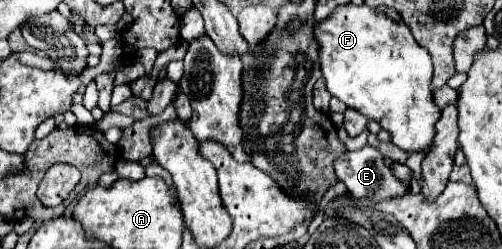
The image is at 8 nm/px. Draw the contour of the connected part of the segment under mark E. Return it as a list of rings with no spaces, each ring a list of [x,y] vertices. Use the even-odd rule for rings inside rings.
[[[366,144],[362,150],[356,152],[344,152],[336,162],[334,162],[334,170],[338,180],[342,180],[348,188],[348,192],[356,198],[370,198],[374,202],[382,202],[386,198],[400,198],[404,194],[408,194],[410,186],[408,182],[398,180],[392,170],[384,164],[384,156],[370,144]]]

